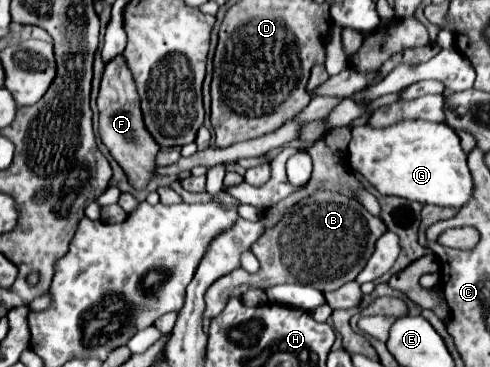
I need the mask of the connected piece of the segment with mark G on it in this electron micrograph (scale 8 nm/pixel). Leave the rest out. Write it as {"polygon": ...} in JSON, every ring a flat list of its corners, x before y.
{"polygon":[[404,120,384,130,358,126,352,130,348,164,364,174,380,194,388,196,402,196,422,204,462,208,474,194,466,152,460,146,458,134,446,124]]}

